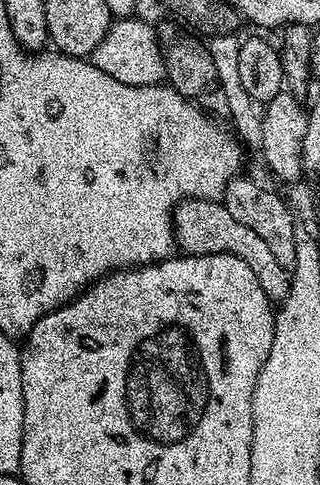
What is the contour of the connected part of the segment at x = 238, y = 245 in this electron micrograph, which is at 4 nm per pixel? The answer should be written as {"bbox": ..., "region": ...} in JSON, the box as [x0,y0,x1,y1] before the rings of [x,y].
{"bbox":[172,197,290,303],"region":[[[190,197],[186,201],[180,202],[172,210],[172,228],[176,235],[176,244],[181,254],[190,257],[201,257],[202,255],[222,255],[229,253],[242,263],[250,266],[250,271],[254,271],[258,283],[262,283],[262,291],[273,303],[285,301],[286,295],[290,291],[290,273],[274,259],[274,254],[270,252],[270,247],[250,227],[243,223],[238,223],[234,215],[220,201],[207,201]]]}

